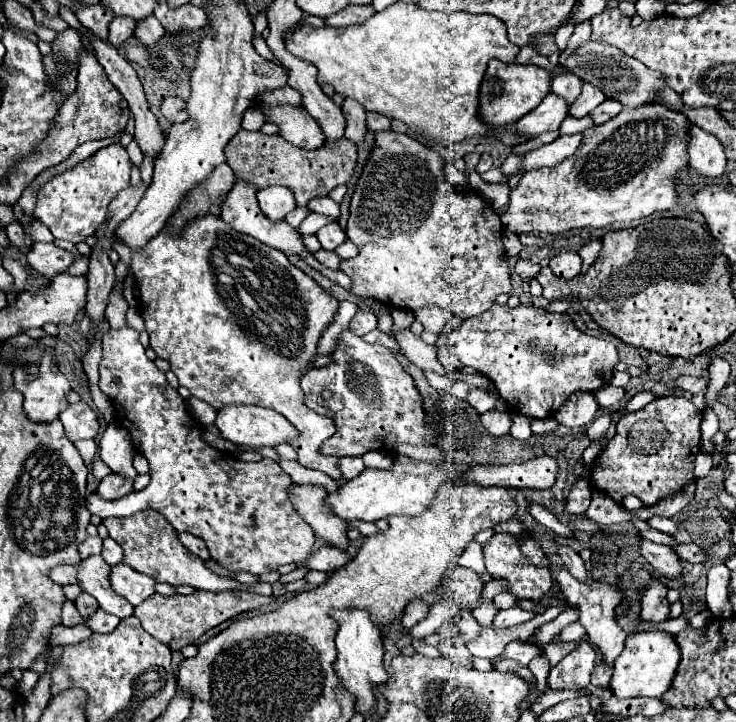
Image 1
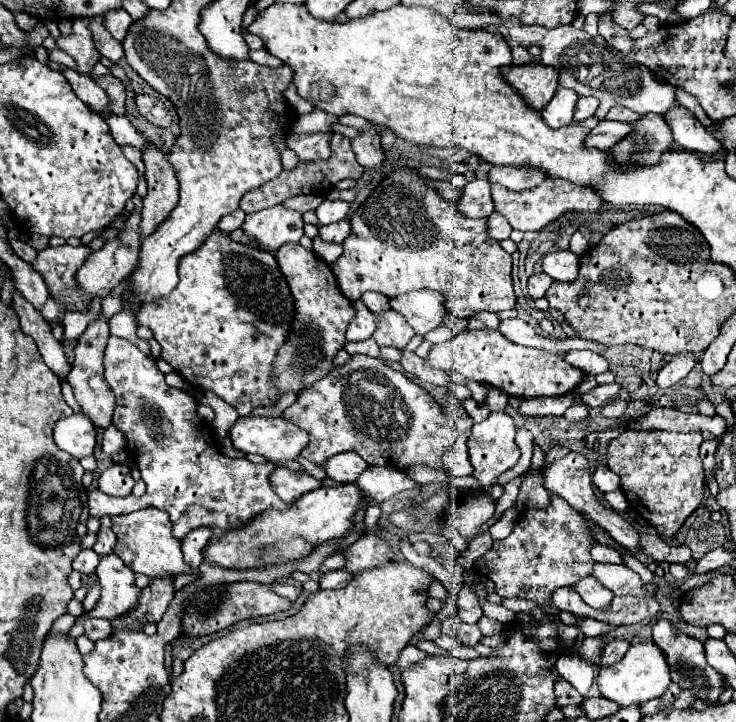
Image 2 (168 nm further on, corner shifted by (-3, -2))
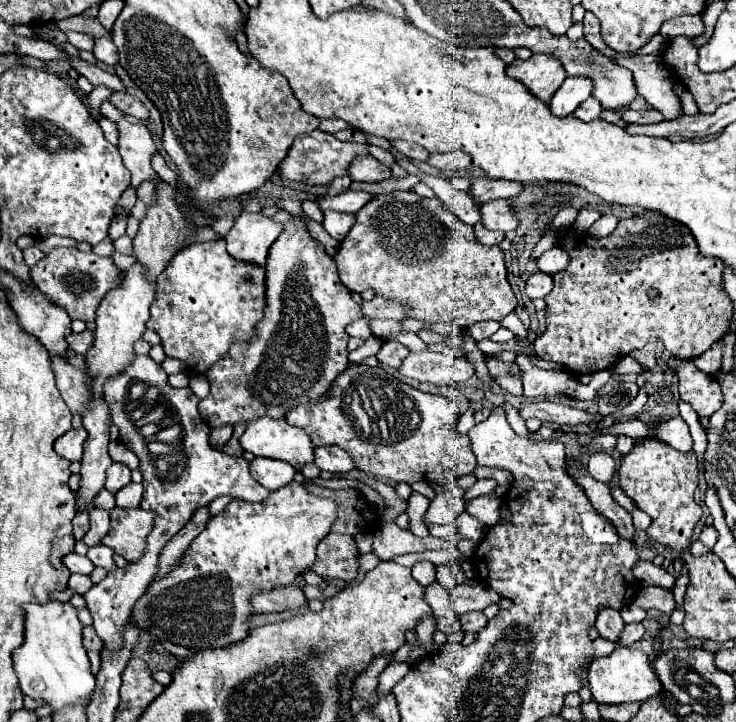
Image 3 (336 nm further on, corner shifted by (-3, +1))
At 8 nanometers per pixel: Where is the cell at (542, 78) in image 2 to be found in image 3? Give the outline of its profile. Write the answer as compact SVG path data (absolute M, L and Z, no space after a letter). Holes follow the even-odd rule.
M534 54L528 60L516 58L508 68L506 74L514 80L520 80L538 100L550 102L554 92L562 86L566 72L554 56L548 54Z

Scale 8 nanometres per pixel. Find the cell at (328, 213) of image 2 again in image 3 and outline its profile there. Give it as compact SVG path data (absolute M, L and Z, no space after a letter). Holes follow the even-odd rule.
M346 190L342 194L338 194L338 196L318 196L316 202L318 202L318 206L320 206L322 212L334 210L334 212L356 214L370 198L372 198L372 194L368 194L368 192L352 192L352 190Z

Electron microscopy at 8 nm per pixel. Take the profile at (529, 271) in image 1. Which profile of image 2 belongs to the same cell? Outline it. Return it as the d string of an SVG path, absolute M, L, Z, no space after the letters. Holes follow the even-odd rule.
M538 273L538 275L532 275L528 279L528 293L532 299L540 299L546 295L548 287L552 285L552 279L546 275L546 273Z

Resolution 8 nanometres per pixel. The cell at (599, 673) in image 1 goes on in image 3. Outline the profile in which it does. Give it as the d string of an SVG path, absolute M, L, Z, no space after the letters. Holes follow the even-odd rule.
M628 624L628 626L624 626L624 630L618 638L618 646L632 646L640 638L642 638L642 624Z

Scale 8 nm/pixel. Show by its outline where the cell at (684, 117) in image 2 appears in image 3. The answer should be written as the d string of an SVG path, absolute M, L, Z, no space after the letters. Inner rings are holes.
M624 54L616 58L616 62L632 70L638 94L644 96L652 108L662 112L666 120L676 120L684 114L680 98L672 90L670 70L666 70L666 64L660 56Z

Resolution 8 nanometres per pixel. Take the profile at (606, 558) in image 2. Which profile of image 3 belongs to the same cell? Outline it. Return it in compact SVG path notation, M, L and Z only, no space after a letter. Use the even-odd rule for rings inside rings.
M640 560L640 564L634 564L634 576L636 580L640 580L642 584L650 584L650 586L662 586L672 590L674 588L674 576L668 574L664 568L652 564L652 562L644 562Z

